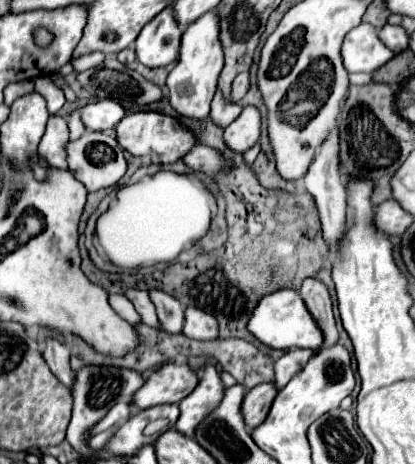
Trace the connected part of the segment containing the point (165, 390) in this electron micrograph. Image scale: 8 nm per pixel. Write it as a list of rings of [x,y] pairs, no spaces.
[[[166,363],[146,379],[144,387],[132,397],[132,403],[138,409],[148,409],[162,403],[178,403],[186,395],[190,395],[190,389],[194,391],[196,385],[198,375],[190,365]]]

